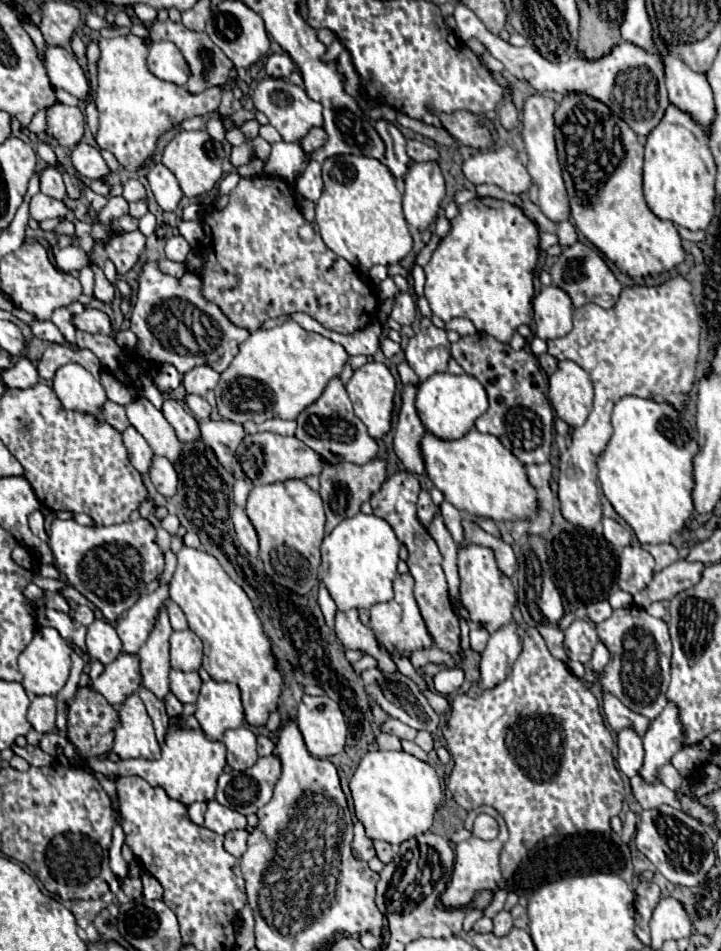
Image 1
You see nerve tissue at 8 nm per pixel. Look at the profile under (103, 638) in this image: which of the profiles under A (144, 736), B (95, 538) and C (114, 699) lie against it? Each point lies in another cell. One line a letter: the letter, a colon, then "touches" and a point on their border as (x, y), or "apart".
A: apart
B: touches (107, 620)
C: touches (113, 660)

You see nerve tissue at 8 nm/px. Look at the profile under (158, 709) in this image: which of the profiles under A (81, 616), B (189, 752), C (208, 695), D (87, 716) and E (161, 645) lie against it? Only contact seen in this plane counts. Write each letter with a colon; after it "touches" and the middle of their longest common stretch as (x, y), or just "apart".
A: apart
B: touches (166, 731)
C: apart
D: apart
E: touches (151, 691)

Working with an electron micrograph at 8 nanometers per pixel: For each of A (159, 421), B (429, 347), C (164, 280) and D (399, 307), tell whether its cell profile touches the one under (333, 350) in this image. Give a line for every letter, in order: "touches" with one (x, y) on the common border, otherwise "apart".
A: apart
B: apart
C: touches (236, 353)
D: apart

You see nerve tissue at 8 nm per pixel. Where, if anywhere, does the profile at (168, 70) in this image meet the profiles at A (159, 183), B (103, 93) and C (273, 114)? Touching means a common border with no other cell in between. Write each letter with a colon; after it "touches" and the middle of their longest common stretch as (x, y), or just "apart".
A: apart
B: touches (155, 75)
C: apart

